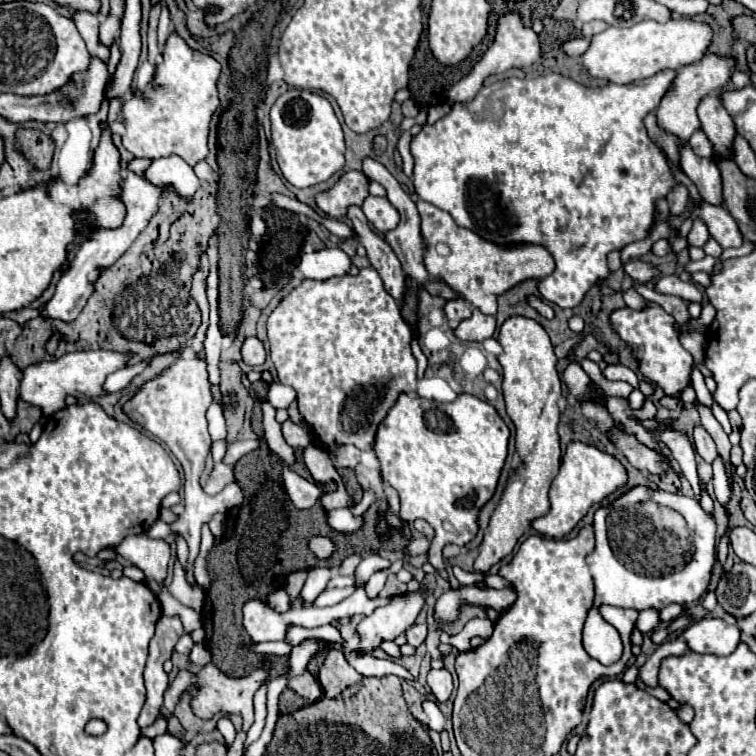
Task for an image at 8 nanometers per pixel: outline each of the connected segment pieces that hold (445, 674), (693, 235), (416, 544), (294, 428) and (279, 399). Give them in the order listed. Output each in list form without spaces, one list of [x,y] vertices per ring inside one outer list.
[[[443,667],[443,669],[431,669],[427,675],[427,685],[433,691],[437,701],[447,701],[451,691],[453,691],[453,679],[451,673]]]
[[[697,219],[697,221],[693,223],[693,227],[691,227],[687,239],[689,239],[689,245],[697,245],[697,247],[703,247],[703,245],[707,243],[709,231],[707,231],[707,227],[703,225],[703,221]]]
[[[417,537],[417,539],[411,539],[411,541],[405,545],[403,553],[409,555],[409,557],[413,557],[413,555],[423,555],[423,553],[427,553],[427,549],[429,549],[429,541],[427,541],[425,537]]]
[[[287,419],[287,421],[283,423],[283,437],[285,437],[285,441],[287,441],[293,449],[303,449],[303,447],[307,447],[307,445],[311,443],[309,433],[307,433],[301,425],[295,425],[291,419]]]
[[[271,383],[269,385],[269,391],[267,391],[267,399],[271,401],[271,405],[275,409],[277,407],[287,409],[289,403],[295,399],[295,391],[293,391],[293,387],[287,387],[283,383]]]

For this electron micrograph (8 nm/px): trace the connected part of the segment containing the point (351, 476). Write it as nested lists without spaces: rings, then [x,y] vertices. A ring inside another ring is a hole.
[[[339,469],[339,473],[345,477],[345,487],[347,487],[349,495],[353,497],[353,501],[361,501],[363,489],[361,489],[361,485],[359,485],[359,481],[357,481],[355,471],[353,471],[353,469]]]

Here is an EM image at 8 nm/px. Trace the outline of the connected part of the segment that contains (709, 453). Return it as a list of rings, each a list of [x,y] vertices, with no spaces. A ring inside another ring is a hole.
[[[695,425],[693,429],[693,439],[695,439],[695,447],[699,451],[699,455],[707,461],[707,463],[713,463],[715,455],[717,455],[717,447],[711,439],[711,435],[701,427],[701,425]]]

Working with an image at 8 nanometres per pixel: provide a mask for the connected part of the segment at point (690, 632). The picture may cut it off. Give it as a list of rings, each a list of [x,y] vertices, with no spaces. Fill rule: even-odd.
[[[705,617],[691,623],[681,637],[695,653],[729,655],[739,643],[739,629],[737,625],[729,625],[725,619]]]

